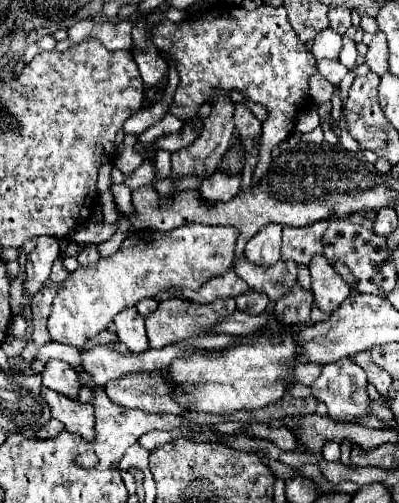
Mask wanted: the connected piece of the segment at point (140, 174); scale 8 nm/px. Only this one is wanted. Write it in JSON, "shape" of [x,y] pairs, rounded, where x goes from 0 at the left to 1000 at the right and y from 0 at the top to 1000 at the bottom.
{"shape":[[[363,316],[363,320],[358,320],[358,324],[333,340],[333,348],[313,352],[313,368],[323,368],[328,376],[358,372],[358,368],[383,368],[388,344],[393,344],[388,324],[383,324],[383,320],[373,320],[373,316]]]}

